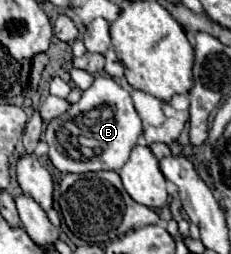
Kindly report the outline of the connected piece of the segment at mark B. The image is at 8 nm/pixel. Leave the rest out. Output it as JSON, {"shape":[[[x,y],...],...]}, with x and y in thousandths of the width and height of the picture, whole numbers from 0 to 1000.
{"shape":[[[407,303],[407,327],[355,358],[338,406],[225,469],[190,516],[190,547],[216,571],[208,618],[268,681],[372,681],[372,673],[511,673],[597,563],[615,531],[615,476],[580,429],[563,366],[519,343],[485,303]]]}

